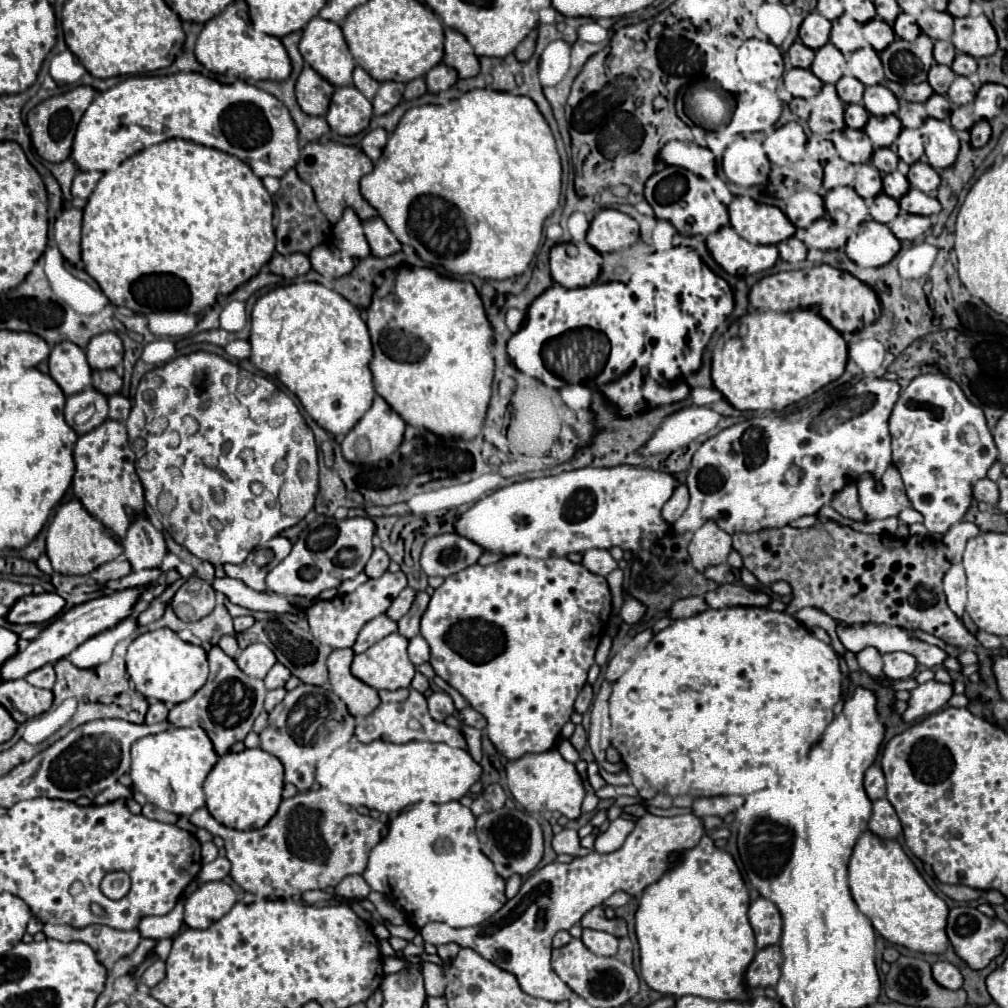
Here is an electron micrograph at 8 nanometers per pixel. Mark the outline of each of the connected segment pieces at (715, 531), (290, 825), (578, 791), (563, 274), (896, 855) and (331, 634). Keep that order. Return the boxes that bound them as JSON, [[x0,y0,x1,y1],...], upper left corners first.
[[688,520,732,572],[190,792,382,898],[506,748,586,820],[550,242,602,288],[848,830,950,954],[306,572,406,648]]

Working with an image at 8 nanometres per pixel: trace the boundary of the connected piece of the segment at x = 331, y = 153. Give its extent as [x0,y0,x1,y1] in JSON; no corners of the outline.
[296,142,378,224]

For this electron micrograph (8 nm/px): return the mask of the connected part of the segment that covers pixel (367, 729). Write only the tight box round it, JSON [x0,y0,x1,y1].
[356,688,468,750]

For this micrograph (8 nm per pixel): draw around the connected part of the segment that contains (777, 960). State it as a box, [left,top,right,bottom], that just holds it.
[746,944,782,988]

